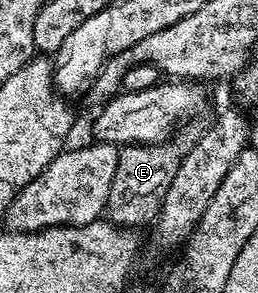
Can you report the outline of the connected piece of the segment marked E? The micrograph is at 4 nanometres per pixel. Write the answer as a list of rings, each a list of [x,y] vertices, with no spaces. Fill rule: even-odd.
[[[172,141],[125,145],[119,151],[117,168],[114,178],[110,180],[105,206],[109,219],[116,225],[132,228],[144,223],[148,218],[153,219],[159,213],[161,195],[174,175],[182,155],[182,146]]]

